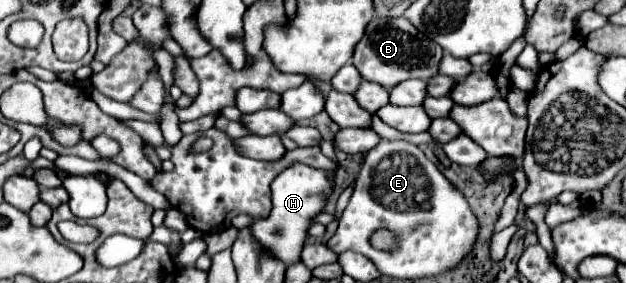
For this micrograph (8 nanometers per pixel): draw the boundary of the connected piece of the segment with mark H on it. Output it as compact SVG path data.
M293 163L271 183L271 213L267 217L255 219L251 225L253 237L261 247L271 253L275 259L283 261L285 267L291 267L301 261L301 249L309 237L307 229L315 223L315 217L323 211L329 201L329 195L335 187L335 175L325 169L305 169L305 165Z

